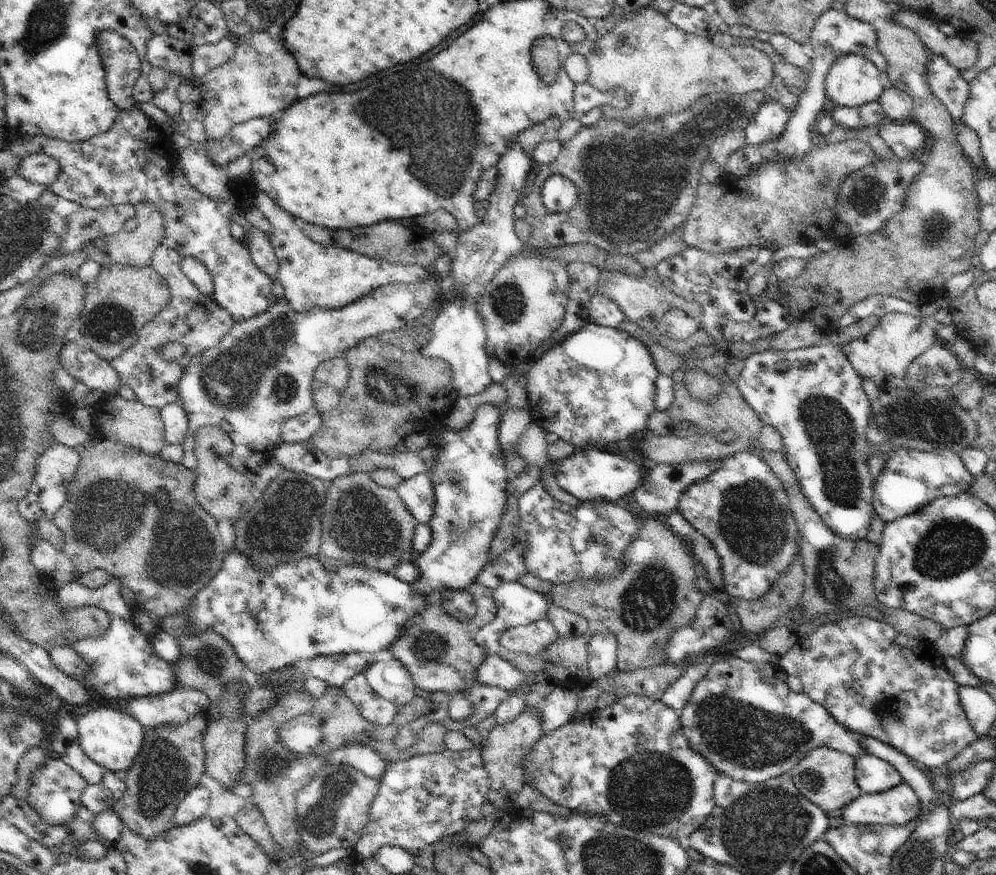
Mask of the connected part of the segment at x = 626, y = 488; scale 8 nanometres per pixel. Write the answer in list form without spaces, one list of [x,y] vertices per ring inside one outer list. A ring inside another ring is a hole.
[[[600,449],[575,450],[558,464],[557,469],[555,477],[558,486],[584,503],[615,503],[634,492],[643,482],[643,467],[639,463]]]

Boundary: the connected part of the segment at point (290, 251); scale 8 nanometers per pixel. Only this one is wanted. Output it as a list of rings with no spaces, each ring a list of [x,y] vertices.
[[[254,189],[254,206],[272,223],[273,233],[269,236],[276,258],[279,260],[279,269],[276,278],[283,286],[284,300],[291,304],[292,310],[297,313],[311,311],[315,308],[341,309],[350,303],[368,296],[377,288],[392,283],[417,283],[433,274],[432,269],[425,269],[420,265],[401,265],[389,263],[384,259],[371,259],[356,251],[341,249],[340,247],[327,247],[310,240],[304,231],[296,226],[295,217],[286,212],[279,204],[276,204],[265,192]]]

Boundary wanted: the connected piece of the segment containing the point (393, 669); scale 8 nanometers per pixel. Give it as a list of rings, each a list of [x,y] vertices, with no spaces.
[[[399,660],[372,663],[365,668],[364,674],[372,690],[398,708],[415,697],[410,671]]]

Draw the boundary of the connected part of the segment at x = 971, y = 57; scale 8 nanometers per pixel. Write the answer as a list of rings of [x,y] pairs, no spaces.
[[[906,10],[897,13],[892,20],[911,28],[928,47],[931,56],[944,57],[957,71],[968,70],[976,64],[977,44],[966,36],[946,36],[932,17]]]

